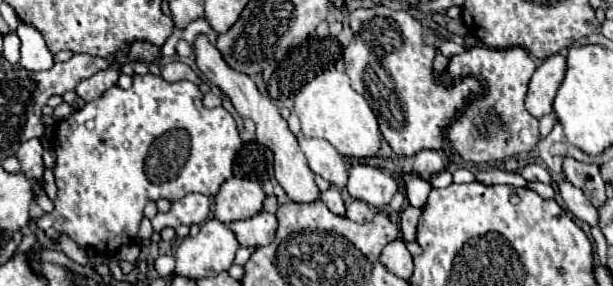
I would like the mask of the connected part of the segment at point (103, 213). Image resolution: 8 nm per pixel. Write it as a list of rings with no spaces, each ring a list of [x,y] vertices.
[[[133,75],[133,87],[131,89],[121,89],[121,87],[111,87],[107,89],[97,101],[87,103],[83,109],[77,109],[69,119],[57,123],[57,143],[55,143],[55,151],[57,151],[57,165],[53,169],[55,175],[55,183],[59,189],[57,201],[55,201],[55,211],[43,215],[41,219],[37,219],[37,225],[49,233],[49,237],[53,237],[53,241],[59,241],[61,233],[67,233],[79,247],[93,247],[95,251],[99,251],[101,255],[115,255],[115,251],[123,245],[133,243],[131,235],[137,235],[139,231],[139,223],[143,219],[143,207],[149,201],[157,201],[157,199],[167,199],[167,201],[177,201],[181,197],[185,197],[187,193],[201,193],[207,197],[215,197],[219,193],[219,187],[223,181],[227,181],[231,177],[231,167],[233,167],[233,159],[237,155],[237,151],[241,149],[243,141],[239,137],[239,127],[235,123],[235,119],[231,117],[229,111],[225,111],[223,107],[215,107],[209,109],[203,105],[203,93],[199,89],[199,85],[191,83],[191,81],[177,81],[177,83],[167,83],[163,77],[157,75]]]

